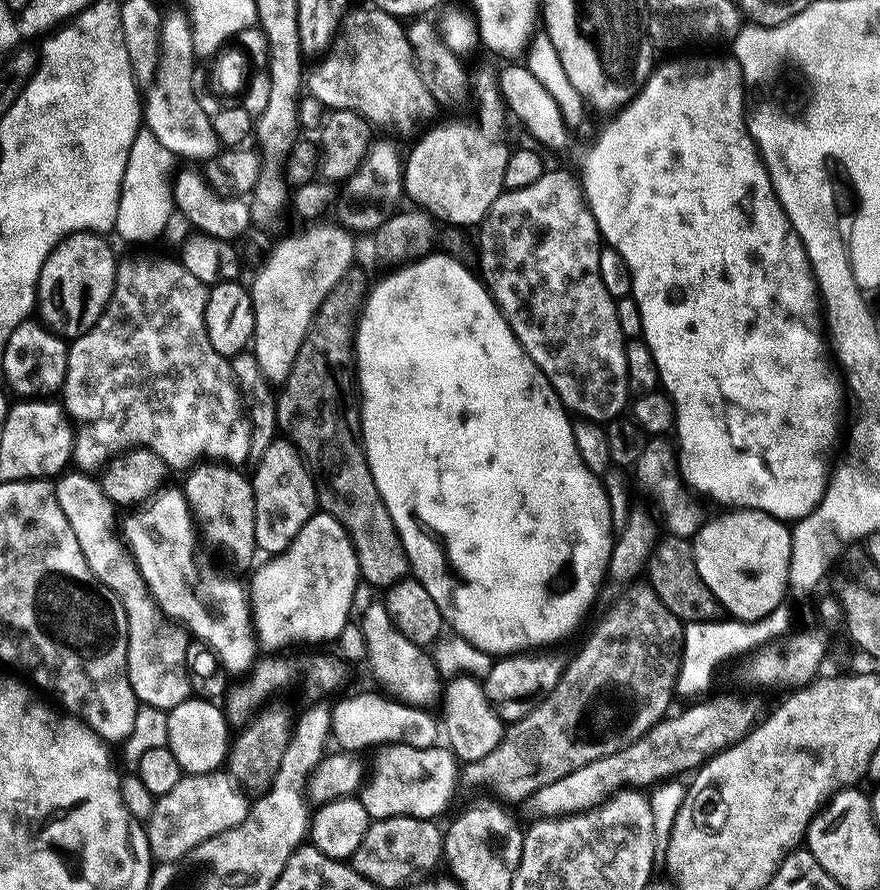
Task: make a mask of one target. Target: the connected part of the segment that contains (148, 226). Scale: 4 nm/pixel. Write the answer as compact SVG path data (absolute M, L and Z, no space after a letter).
M148 127L136 132L134 144L127 159L126 174L120 188L118 218L115 220L115 235L128 242L144 242L160 233L168 224L175 204L171 177L167 177L174 162L174 155L162 146Z

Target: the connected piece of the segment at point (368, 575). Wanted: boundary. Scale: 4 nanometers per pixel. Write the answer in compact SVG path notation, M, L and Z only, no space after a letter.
M352 266L345 273L344 277L338 282L338 286L334 286L334 290L330 290L330 294L326 294L326 298L322 302L322 306L316 311L312 318L312 324L308 327L306 338L302 342L302 346L298 350L298 358L294 358L294 366L290 370L288 379L284 381L282 387L279 389L280 397L276 400L276 420L275 423L285 428L287 439L291 440L296 445L297 450L301 456L304 457L305 464L308 465L315 481L316 481L316 499L319 507L323 509L327 515L332 516L338 523L343 526L347 532L348 537L352 540L352 545L356 547L356 561L360 564L360 574L363 583L373 584L379 590L387 590L396 584L398 581L405 579L409 575L410 569L408 566L408 555L400 541L398 530L394 526L394 522L390 518L390 514L386 510L386 506L382 502L382 494L378 494L378 486L374 486L374 474L370 474L370 466L368 459L364 453L364 445L362 443L362 436L360 433L360 413L362 411L361 405L358 403L358 388L357 380L358 373L356 370L356 325L360 323L360 313L364 311L364 302L370 291L370 279L358 266Z

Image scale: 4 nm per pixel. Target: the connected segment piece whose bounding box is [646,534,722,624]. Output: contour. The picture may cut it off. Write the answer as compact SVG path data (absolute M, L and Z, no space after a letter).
M668 534L665 537L665 540L663 537L652 549L652 557L648 559L646 569L646 582L652 587L654 594L662 598L666 610L673 612L681 622L699 624L715 621L722 609L698 574L691 543L682 536Z

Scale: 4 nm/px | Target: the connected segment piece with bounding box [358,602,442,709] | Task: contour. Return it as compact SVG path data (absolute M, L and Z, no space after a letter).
M376 602L364 612L364 617L358 620L358 625L365 638L367 648L366 664L372 667L376 680L389 697L395 698L401 704L415 705L427 709L442 696L442 677L436 668L436 662L421 645L407 640L394 626L390 614L383 603Z

